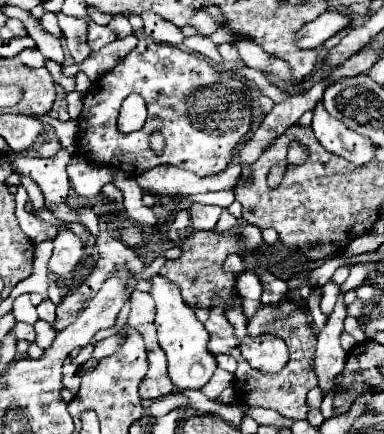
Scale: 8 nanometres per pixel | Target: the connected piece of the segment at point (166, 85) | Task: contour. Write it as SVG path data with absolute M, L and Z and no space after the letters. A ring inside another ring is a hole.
M146 36L146 38L140 38L138 46L134 50L130 50L126 54L126 58L120 60L110 72L100 76L92 84L92 88L86 92L84 108L78 118L80 138L76 142L76 148L74 150L62 148L54 158L32 158L32 156L20 158L20 156L16 156L16 172L32 178L38 184L38 188L44 194L44 208L48 208L48 210L52 210L56 204L66 202L66 198L68 198L70 176L68 176L66 168L72 162L72 158L84 158L86 162L92 162L92 164L114 166L134 178L144 174L146 170L158 166L158 164L174 164L178 168L194 172L196 176L212 176L212 174L222 172L230 164L234 146L244 142L248 136L250 122L252 122L252 112L250 112L248 98L244 96L244 82L240 78L230 76L230 72L226 72L226 70L218 70L210 62L200 60L190 52L184 52L184 50L174 48L170 44L154 42L152 38ZM134 92L144 98L146 108L148 108L148 118L146 118L146 124L138 132L124 134L118 130L116 122L118 122L118 114L120 114L120 106L122 106L124 98L128 98ZM154 130L160 130L166 138L166 146L160 156L156 156L148 146L148 136Z

